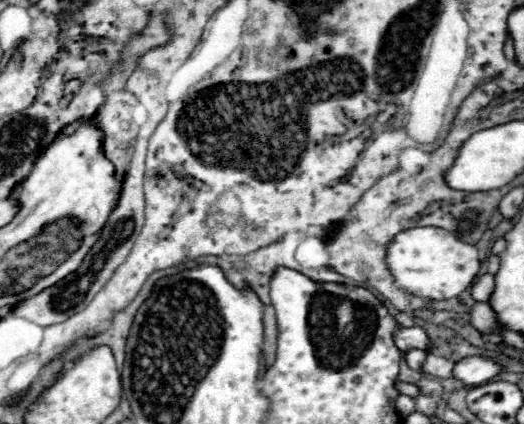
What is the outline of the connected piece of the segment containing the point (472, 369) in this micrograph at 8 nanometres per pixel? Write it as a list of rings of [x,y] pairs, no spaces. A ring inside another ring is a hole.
[[[479,356],[463,358],[453,366],[453,378],[457,378],[467,388],[481,386],[487,380],[491,380],[493,376],[497,376],[499,372],[501,372],[499,364],[487,358],[479,358]]]

